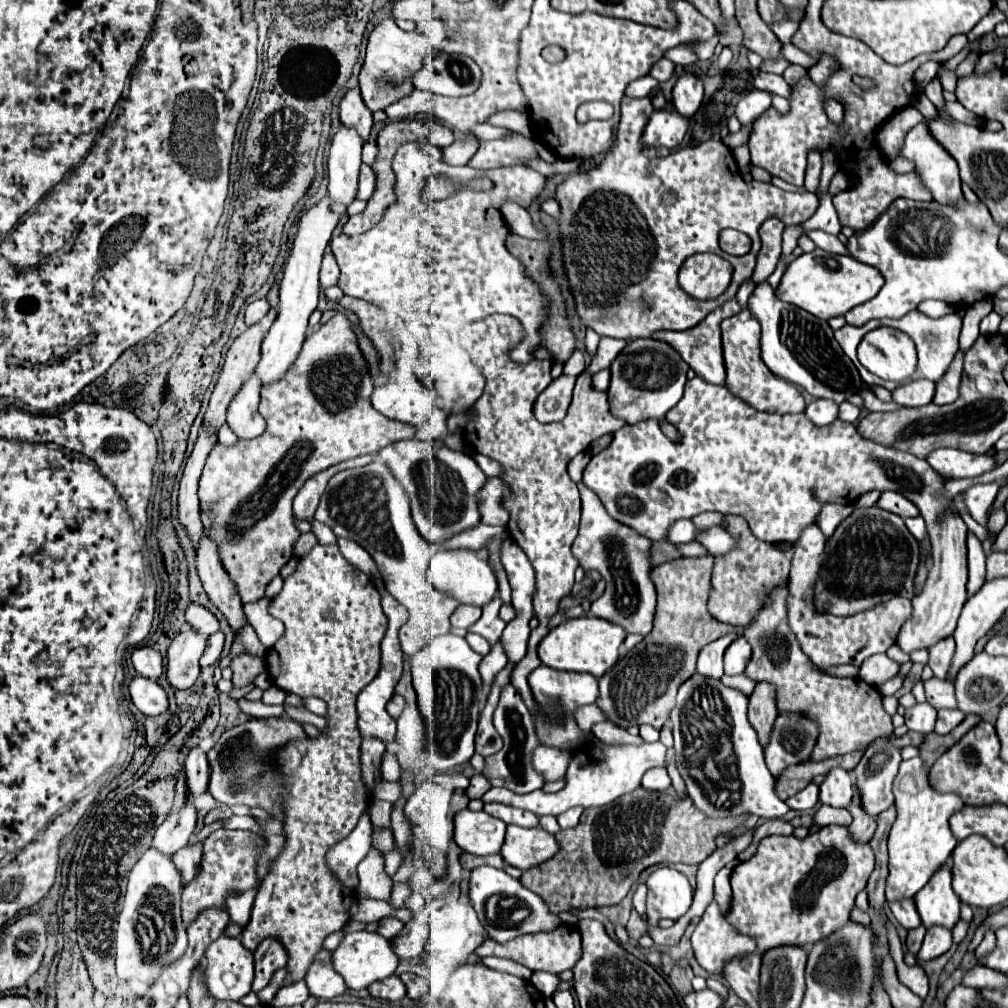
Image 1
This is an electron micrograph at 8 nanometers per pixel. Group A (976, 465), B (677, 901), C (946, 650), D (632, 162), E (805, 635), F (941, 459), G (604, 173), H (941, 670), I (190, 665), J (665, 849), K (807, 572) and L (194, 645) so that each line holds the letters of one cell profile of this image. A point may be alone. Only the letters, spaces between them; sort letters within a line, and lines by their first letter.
A F
B
C H
D G
E K
I L
J

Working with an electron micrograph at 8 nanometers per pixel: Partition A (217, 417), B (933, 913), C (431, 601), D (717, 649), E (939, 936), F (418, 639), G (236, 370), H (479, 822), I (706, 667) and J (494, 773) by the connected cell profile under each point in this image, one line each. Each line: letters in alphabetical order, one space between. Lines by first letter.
A G
B
C F
D I
E
H
J

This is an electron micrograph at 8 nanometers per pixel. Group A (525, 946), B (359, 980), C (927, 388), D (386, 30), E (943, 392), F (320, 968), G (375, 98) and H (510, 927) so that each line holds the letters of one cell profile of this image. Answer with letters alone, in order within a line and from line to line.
A
B
C
D G
E
F
H

